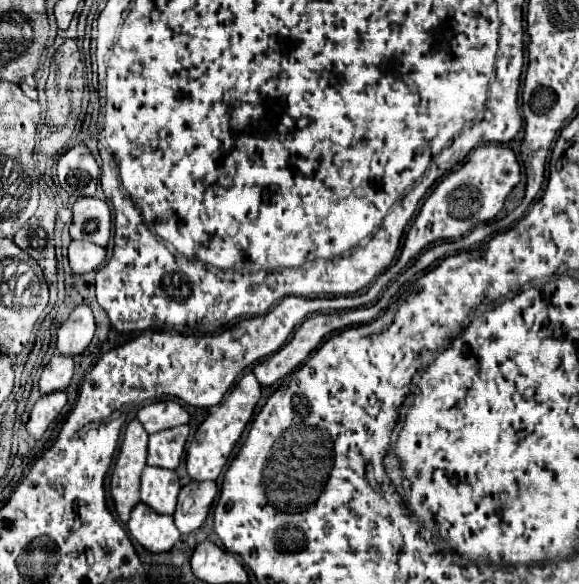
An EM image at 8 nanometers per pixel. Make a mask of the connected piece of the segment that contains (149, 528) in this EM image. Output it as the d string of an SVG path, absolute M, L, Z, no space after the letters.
M138 504L132 510L132 516L128 520L128 530L150 552L166 552L180 538L174 518L158 516L158 512L146 508L146 504Z

